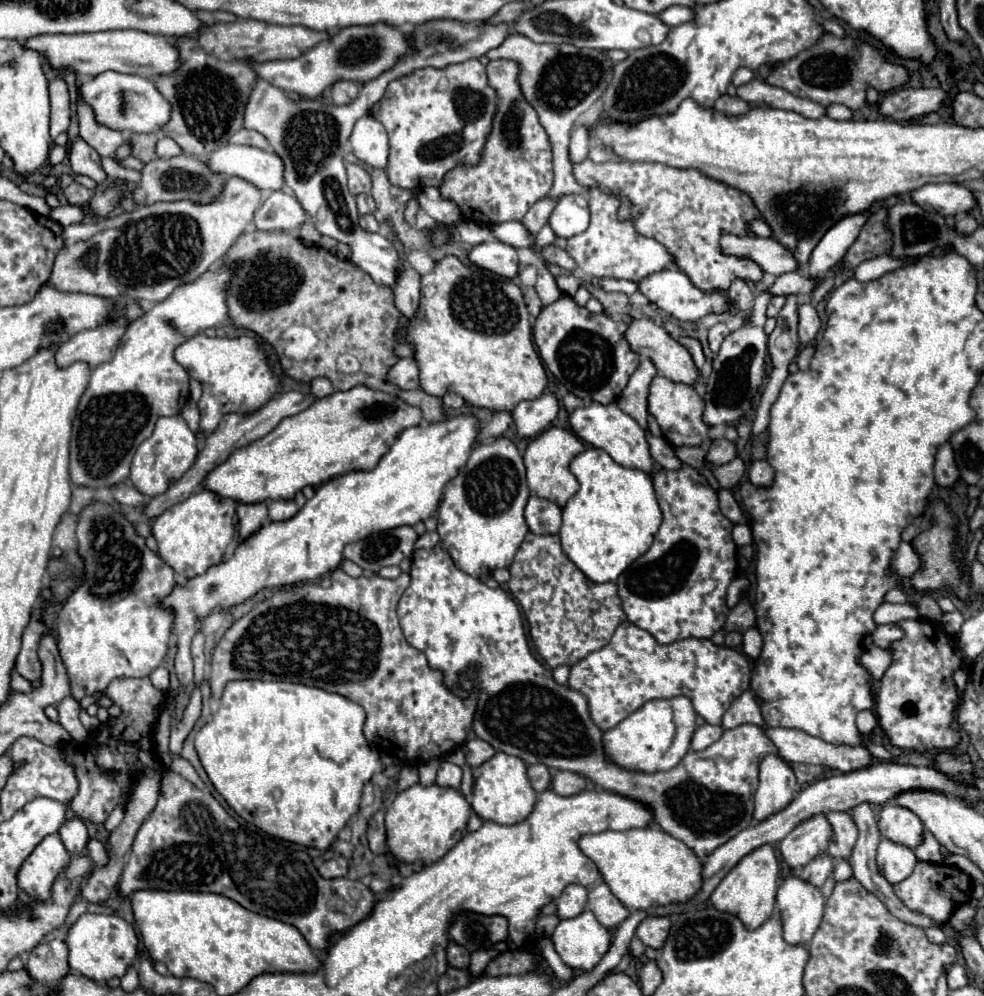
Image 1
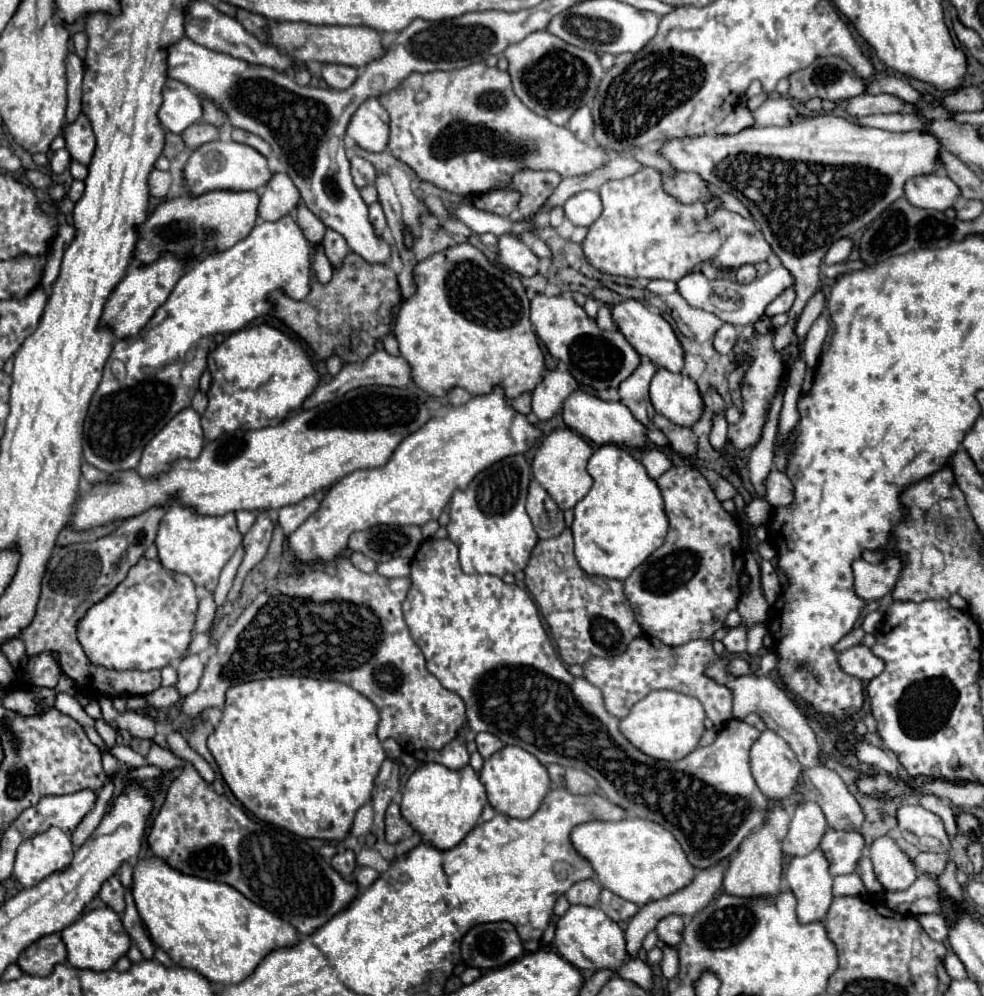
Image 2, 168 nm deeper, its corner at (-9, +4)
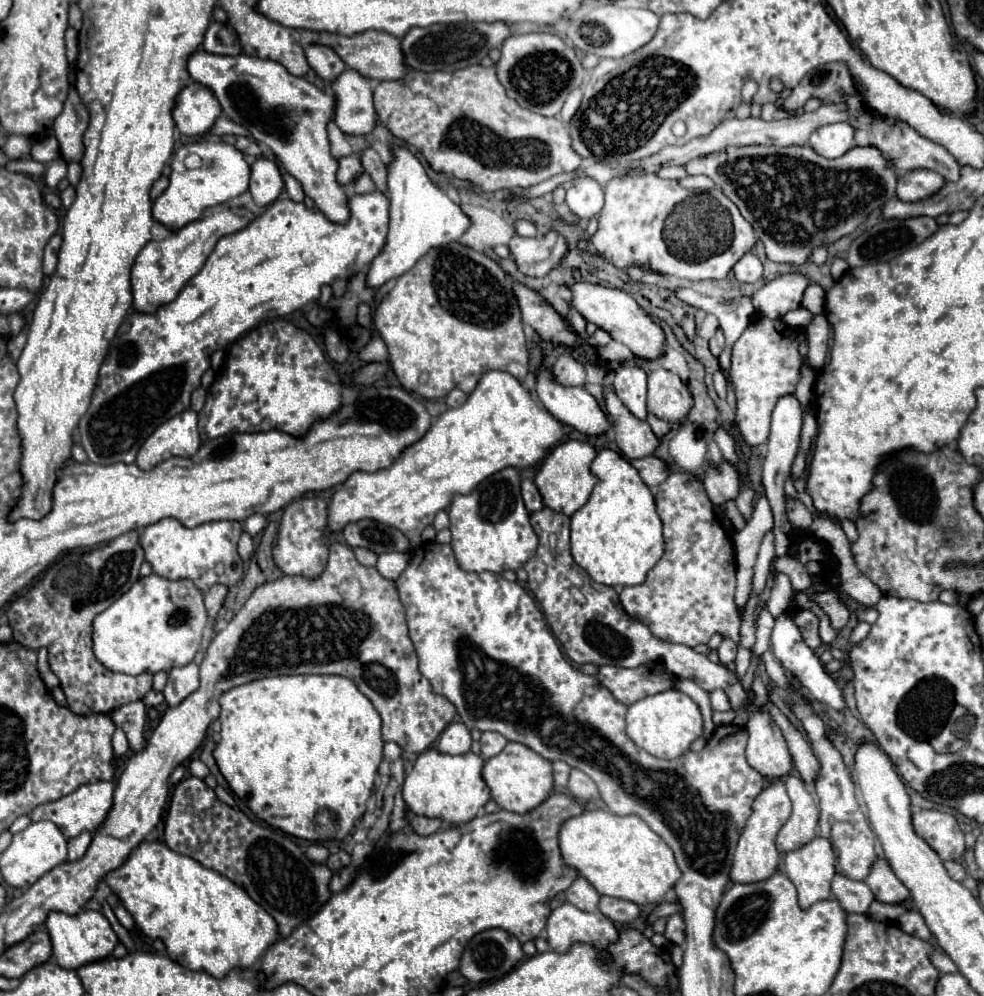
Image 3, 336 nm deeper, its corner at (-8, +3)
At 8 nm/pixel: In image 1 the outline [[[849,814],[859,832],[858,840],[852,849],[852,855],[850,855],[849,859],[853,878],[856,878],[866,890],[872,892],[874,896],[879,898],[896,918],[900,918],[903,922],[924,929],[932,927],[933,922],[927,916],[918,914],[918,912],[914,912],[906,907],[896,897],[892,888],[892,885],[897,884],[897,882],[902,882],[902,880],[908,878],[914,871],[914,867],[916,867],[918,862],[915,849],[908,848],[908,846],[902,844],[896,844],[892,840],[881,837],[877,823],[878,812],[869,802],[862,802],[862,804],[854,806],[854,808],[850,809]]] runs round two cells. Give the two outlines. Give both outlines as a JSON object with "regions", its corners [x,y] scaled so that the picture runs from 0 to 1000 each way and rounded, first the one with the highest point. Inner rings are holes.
{"regions":[[[[876,805],[876,807],[872,807],[872,809],[868,809],[868,811],[864,812],[863,817],[864,820],[866,820],[868,827],[870,827],[870,831],[873,835],[872,843],[866,852],[866,858],[864,858],[863,862],[864,869],[866,870],[867,882],[870,882],[870,884],[872,884],[872,886],[880,892],[880,894],[886,896],[888,900],[893,902],[893,904],[898,907],[900,912],[902,912],[905,918],[911,920],[911,922],[915,922],[918,926],[928,928],[928,930],[934,930],[939,933],[947,931],[948,926],[943,923],[942,920],[925,914],[917,905],[913,903],[913,901],[911,901],[907,889],[902,886],[902,884],[900,884],[900,882],[898,882],[894,872],[892,872],[890,859],[892,848],[895,845],[896,840],[894,832],[892,832],[892,815],[890,811],[887,808],[884,808],[883,805]]],[[[896,841],[892,848],[890,864],[898,882],[909,889],[927,878],[933,861],[930,852]]]]}

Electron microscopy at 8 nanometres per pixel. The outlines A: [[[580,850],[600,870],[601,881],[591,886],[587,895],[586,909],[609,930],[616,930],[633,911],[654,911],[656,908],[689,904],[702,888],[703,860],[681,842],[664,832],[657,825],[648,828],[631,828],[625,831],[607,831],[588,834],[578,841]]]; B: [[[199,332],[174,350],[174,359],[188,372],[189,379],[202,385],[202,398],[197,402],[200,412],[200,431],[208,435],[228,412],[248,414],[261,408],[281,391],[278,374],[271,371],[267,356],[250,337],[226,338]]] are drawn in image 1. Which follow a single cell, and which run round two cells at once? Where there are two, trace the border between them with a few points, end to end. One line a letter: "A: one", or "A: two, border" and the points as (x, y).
A: two, border (601, 881), (609, 887), (610, 891), (631, 912)
B: one

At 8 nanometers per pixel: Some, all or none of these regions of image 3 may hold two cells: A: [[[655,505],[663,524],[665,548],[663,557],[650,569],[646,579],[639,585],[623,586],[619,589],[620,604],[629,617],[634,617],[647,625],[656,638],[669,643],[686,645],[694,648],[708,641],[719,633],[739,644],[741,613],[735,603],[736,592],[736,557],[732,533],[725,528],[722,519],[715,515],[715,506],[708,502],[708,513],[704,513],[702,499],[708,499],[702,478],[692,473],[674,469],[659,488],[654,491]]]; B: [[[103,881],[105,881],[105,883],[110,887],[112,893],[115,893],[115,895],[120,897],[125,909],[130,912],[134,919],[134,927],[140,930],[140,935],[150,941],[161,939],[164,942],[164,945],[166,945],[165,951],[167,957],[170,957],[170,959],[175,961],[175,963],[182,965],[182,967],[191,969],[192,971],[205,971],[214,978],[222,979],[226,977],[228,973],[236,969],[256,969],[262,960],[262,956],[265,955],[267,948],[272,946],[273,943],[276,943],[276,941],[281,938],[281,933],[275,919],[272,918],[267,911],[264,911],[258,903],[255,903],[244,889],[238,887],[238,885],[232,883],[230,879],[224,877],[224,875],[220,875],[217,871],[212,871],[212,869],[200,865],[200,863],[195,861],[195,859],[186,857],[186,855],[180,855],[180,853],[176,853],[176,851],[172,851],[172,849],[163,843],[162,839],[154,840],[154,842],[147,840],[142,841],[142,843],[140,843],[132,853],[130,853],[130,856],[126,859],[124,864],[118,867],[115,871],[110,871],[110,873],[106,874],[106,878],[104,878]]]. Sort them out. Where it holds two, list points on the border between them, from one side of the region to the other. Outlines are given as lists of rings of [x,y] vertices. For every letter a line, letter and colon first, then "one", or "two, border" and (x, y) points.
A: one
B: one

